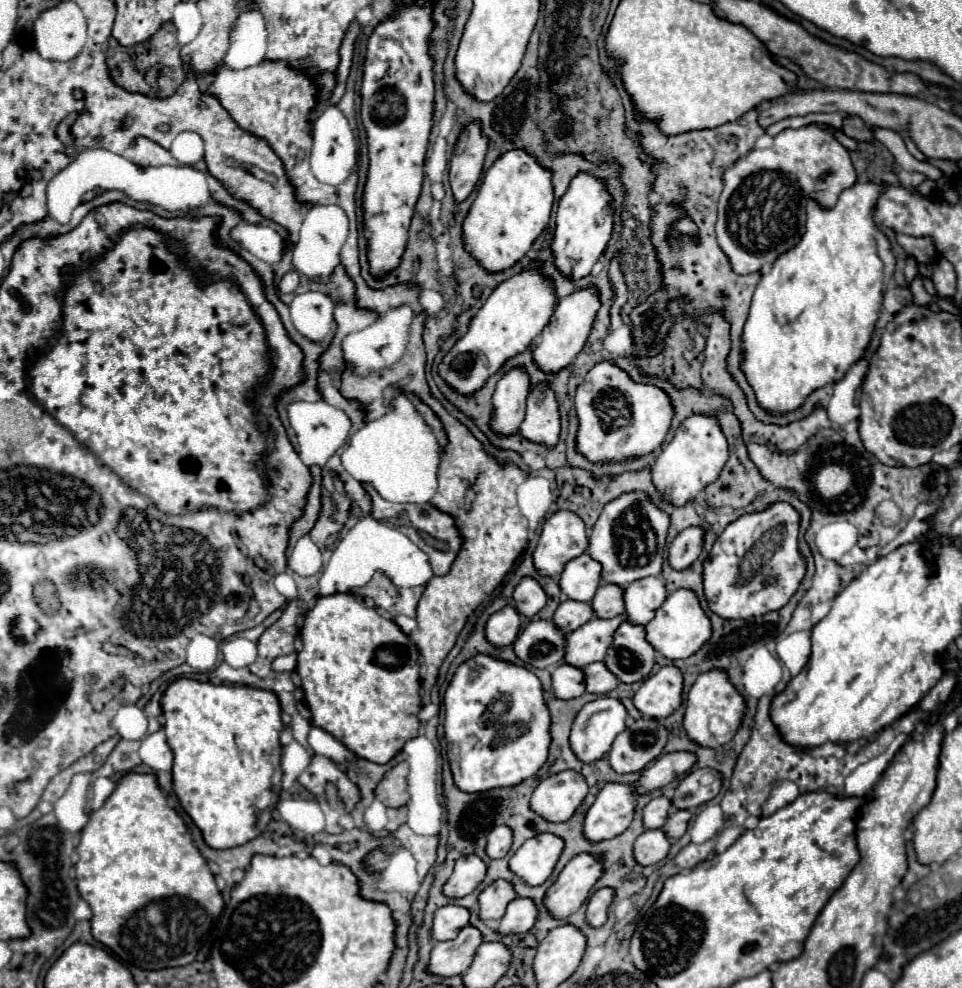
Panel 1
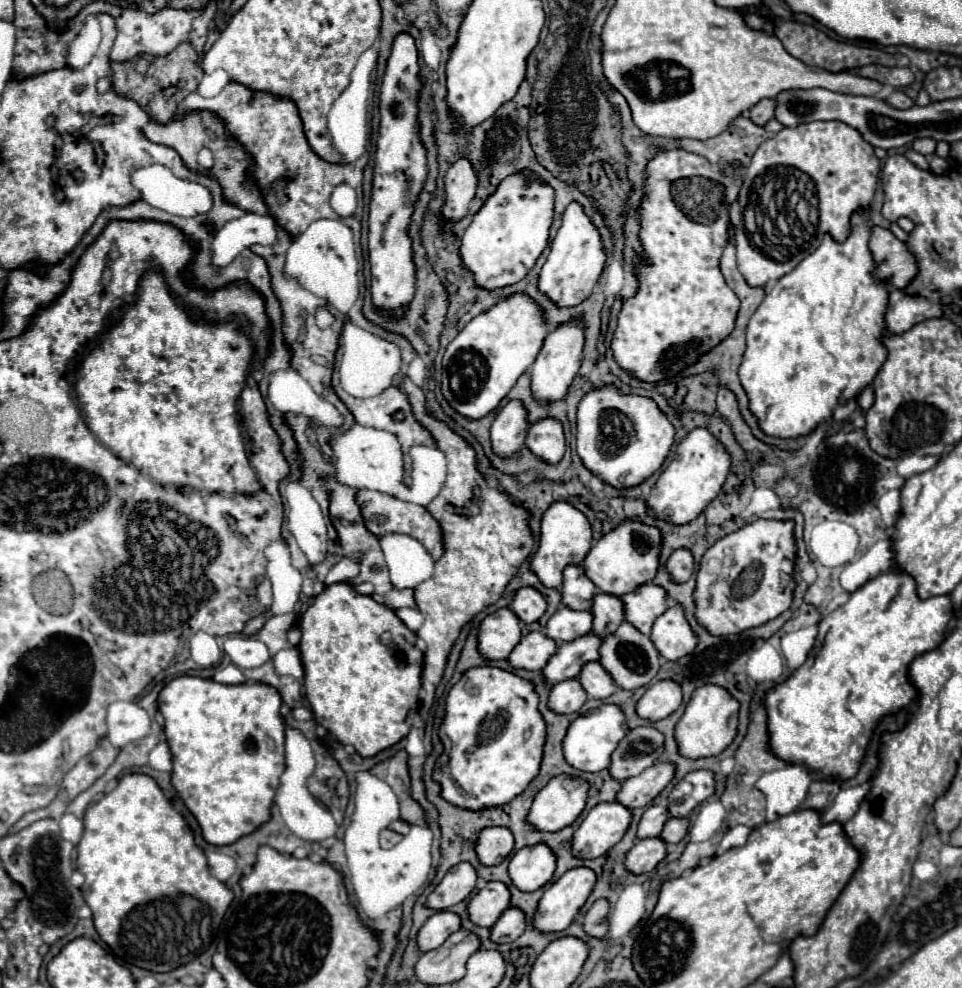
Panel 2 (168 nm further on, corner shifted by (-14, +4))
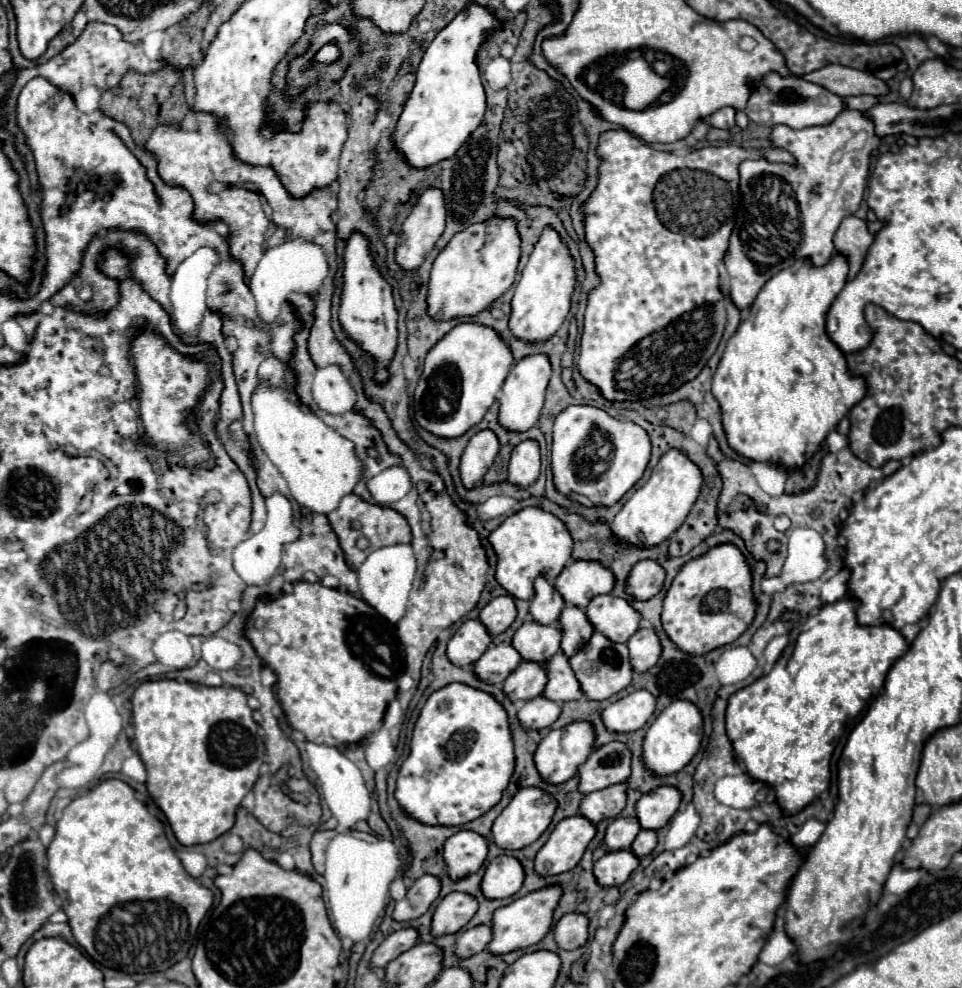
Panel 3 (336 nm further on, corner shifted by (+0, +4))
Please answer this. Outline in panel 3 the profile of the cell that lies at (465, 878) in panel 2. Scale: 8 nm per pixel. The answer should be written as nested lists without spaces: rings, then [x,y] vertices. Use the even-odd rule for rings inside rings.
[[[430,874],[420,876],[408,888],[406,898],[402,898],[400,902],[396,902],[392,918],[396,922],[408,922],[408,920],[420,918],[430,908],[430,904],[438,898],[438,894],[440,894],[440,882],[438,882],[438,878],[434,878]]]

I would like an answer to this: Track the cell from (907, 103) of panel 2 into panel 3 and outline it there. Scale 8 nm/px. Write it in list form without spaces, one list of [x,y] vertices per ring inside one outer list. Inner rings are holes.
[[[848,96],[848,98],[844,98],[844,104],[846,104],[846,108],[866,112],[878,104],[878,98],[874,98],[874,96]]]

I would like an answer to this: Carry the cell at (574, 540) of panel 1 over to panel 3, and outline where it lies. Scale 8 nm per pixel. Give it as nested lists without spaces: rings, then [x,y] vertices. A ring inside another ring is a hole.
[[[524,508],[508,516],[488,536],[488,542],[496,554],[496,582],[506,590],[506,594],[520,600],[532,600],[532,582],[538,576],[552,582],[570,562],[572,552],[572,538],[568,530],[564,530],[564,524],[540,508]]]

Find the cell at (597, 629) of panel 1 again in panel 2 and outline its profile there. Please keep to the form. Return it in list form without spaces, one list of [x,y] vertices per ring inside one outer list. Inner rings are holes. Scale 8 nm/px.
[[[592,632],[572,642],[560,642],[558,652],[554,654],[554,658],[550,658],[542,672],[552,684],[566,678],[576,678],[582,672],[582,666],[600,660],[600,646],[602,638]]]

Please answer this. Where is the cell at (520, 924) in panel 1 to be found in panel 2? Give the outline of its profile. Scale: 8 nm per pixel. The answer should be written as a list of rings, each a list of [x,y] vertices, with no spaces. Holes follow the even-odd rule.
[[[510,906],[510,908],[500,916],[500,920],[492,926],[490,938],[492,938],[496,944],[514,942],[524,930],[526,930],[526,914],[524,914],[520,908]]]

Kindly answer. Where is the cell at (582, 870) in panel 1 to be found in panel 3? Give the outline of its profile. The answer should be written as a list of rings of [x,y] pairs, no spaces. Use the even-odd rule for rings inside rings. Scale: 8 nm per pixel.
[[[548,886],[544,890],[526,894],[518,900],[514,900],[512,904],[494,910],[494,914],[492,914],[492,938],[486,946],[486,950],[494,956],[502,956],[502,954],[508,954],[508,952],[514,952],[520,948],[528,948],[532,944],[540,942],[546,936],[546,932],[550,930],[552,914],[554,914],[554,908],[558,906],[560,896],[562,896],[562,892],[558,886]]]

